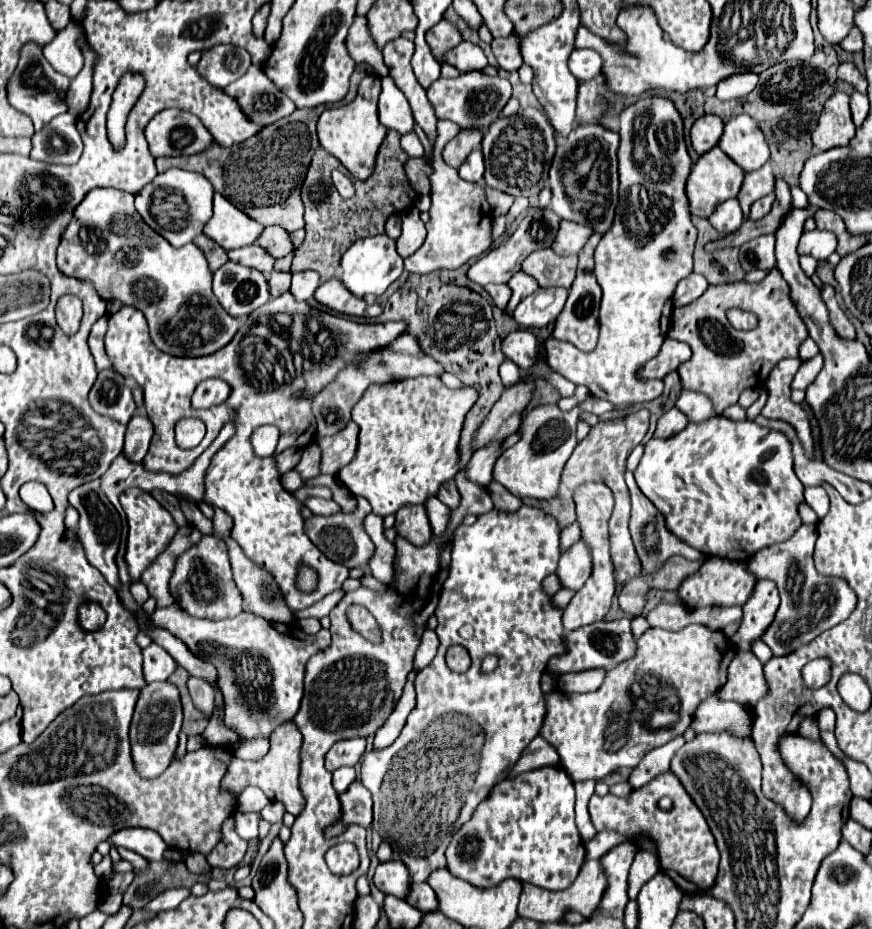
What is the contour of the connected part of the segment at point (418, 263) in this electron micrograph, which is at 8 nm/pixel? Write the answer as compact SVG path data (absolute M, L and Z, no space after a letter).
M438 119L438 137L434 144L432 157L432 173L430 173L430 221L426 223L428 237L424 245L404 259L404 269L408 273L432 273L442 269L458 269L466 261L480 257L492 243L490 239L490 221L492 211L486 201L484 185L468 183L458 177L458 171L448 167L442 159L442 150L446 143L453 139L459 132L455 123Z

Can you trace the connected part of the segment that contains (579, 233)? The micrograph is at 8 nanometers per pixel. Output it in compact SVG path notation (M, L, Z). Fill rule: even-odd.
M562 221L560 229L556 233L556 239L552 243L552 249L558 255L572 255L578 253L584 243L588 241L588 237L592 235L592 231L588 231L588 227L580 225L580 223L572 223L572 221Z

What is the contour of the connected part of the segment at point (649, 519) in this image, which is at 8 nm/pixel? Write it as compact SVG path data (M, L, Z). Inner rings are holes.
M626 471L626 485L630 489L630 497L632 497L632 517L630 517L630 535L636 547L636 553L642 565L644 565L644 574L654 573L669 557L680 555L686 559L706 559L704 553L700 553L698 549L690 547L688 543L678 539L672 531L668 531L666 523L664 523L664 515L654 507L654 503L638 489L632 471Z

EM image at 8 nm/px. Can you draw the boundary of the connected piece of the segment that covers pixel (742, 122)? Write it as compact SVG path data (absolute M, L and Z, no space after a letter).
M738 115L724 125L718 147L746 173L770 159L768 143L750 115Z

